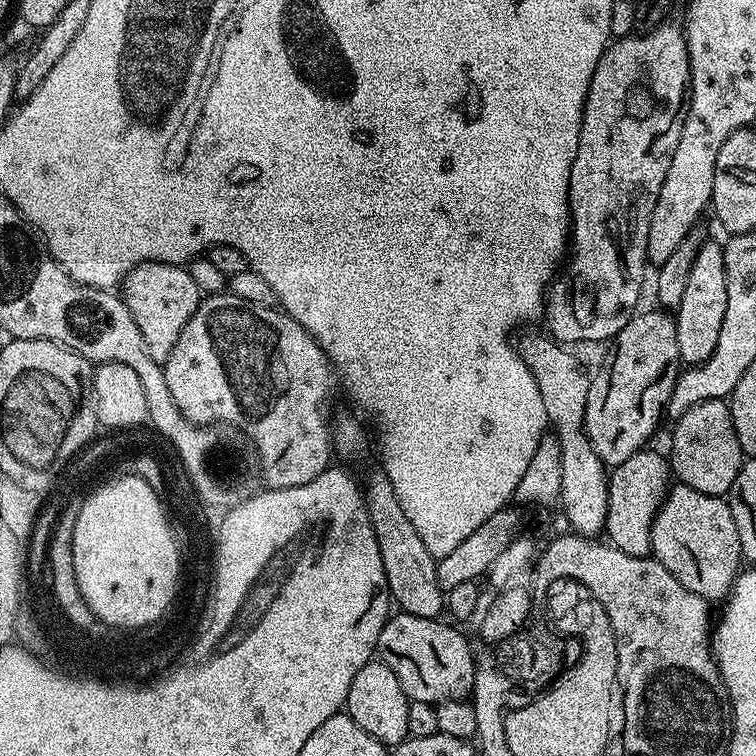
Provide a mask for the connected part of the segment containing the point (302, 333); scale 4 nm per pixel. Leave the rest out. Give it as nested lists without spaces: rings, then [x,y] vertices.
[[[225,290],[219,292],[216,295],[205,295],[201,299],[199,306],[194,310],[194,314],[186,322],[186,326],[182,330],[182,334],[178,334],[178,342],[174,342],[174,350],[170,350],[170,358],[162,366],[164,373],[166,374],[166,386],[170,386],[170,398],[174,398],[174,406],[178,406],[178,410],[182,410],[182,414],[187,418],[191,424],[232,424],[235,428],[242,429],[249,438],[252,440],[252,444],[256,447],[256,455],[260,458],[260,471],[262,473],[262,480],[268,488],[289,488],[290,486],[306,486],[306,482],[314,482],[314,478],[318,478],[318,474],[322,474],[334,460],[334,449],[330,439],[330,420],[324,417],[324,403],[328,400],[328,395],[332,392],[332,387],[338,384],[338,376],[334,371],[331,360],[328,359],[328,355],[318,346],[318,342],[305,328],[302,327],[299,322],[293,316],[287,314],[281,314],[276,308],[267,308],[266,306],[258,306],[254,302],[246,302],[242,298],[232,295],[231,291]]]

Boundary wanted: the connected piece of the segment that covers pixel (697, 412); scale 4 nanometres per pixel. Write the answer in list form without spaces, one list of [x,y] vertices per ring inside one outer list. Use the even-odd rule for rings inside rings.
[[[703,400],[690,406],[675,424],[670,453],[670,467],[675,479],[694,490],[702,490],[702,494],[727,497],[746,459],[734,430],[731,407],[724,400]]]

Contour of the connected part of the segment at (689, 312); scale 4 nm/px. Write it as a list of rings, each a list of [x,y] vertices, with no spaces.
[[[705,242],[690,266],[690,276],[686,278],[686,290],[682,302],[674,309],[676,333],[678,334],[678,354],[685,365],[701,364],[714,346],[718,346],[718,333],[722,330],[722,318],[726,318],[726,262],[724,250],[719,243]]]

